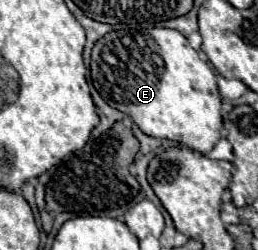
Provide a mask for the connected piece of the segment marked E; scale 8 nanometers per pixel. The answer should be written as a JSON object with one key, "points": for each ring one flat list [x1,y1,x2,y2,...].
{"points":[[113,30,105,34,91,52,91,80,101,98,131,116,147,136,169,138,201,154,211,152,221,138,223,118,217,76,177,30]]}

